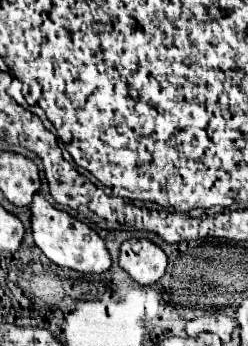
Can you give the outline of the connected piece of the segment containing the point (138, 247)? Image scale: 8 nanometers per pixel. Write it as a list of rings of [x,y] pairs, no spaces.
[[[130,239],[122,243],[120,267],[138,283],[152,285],[166,271],[166,253],[148,239]]]

